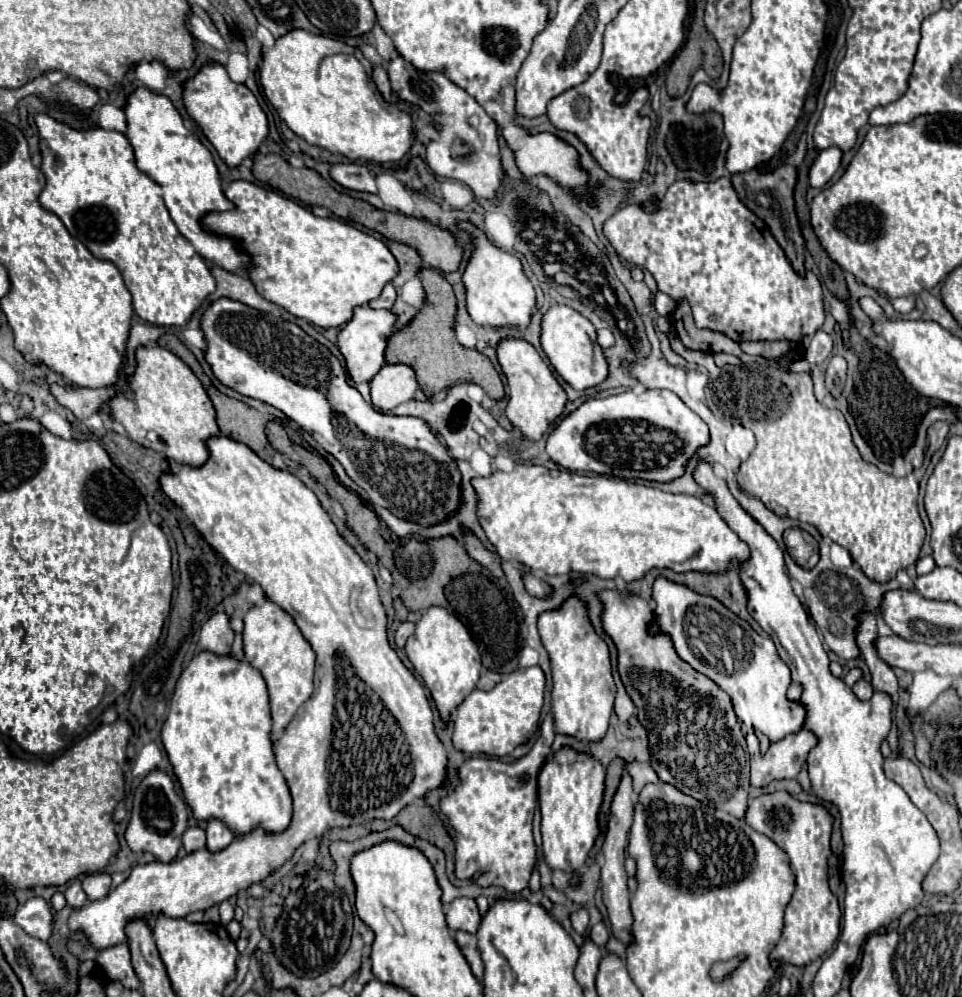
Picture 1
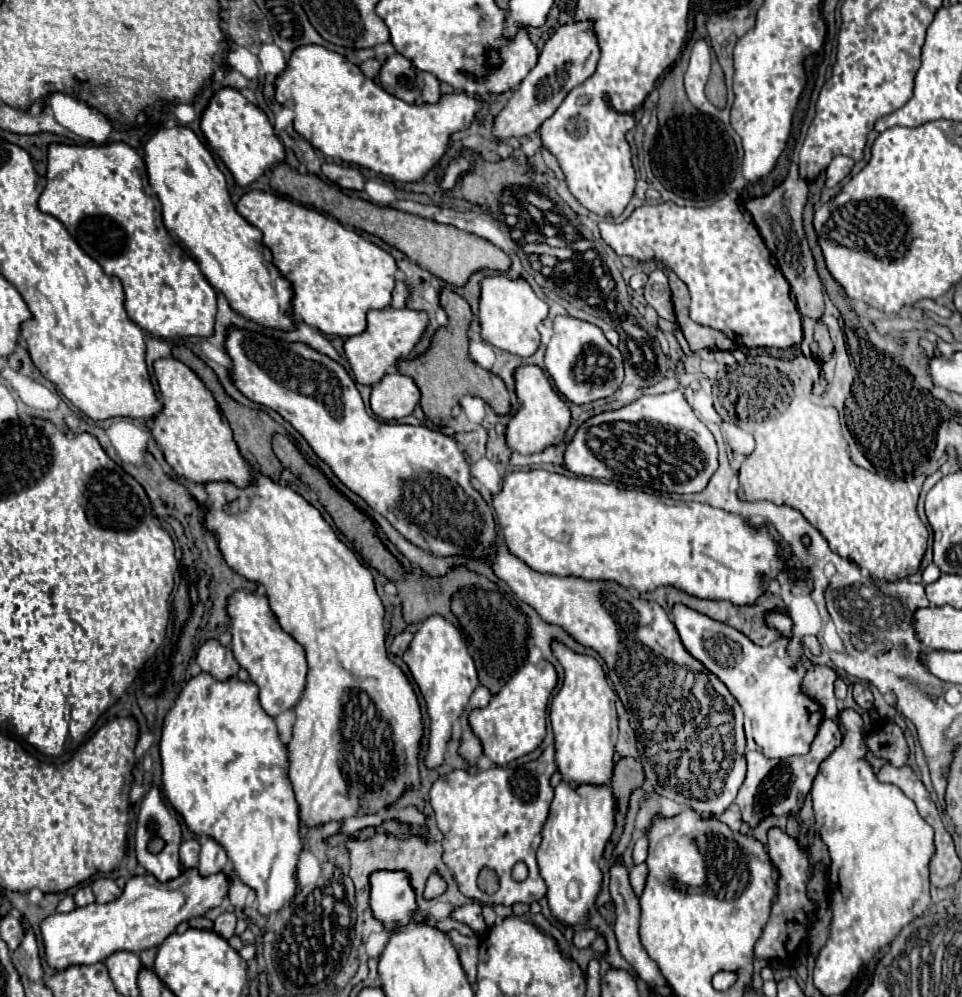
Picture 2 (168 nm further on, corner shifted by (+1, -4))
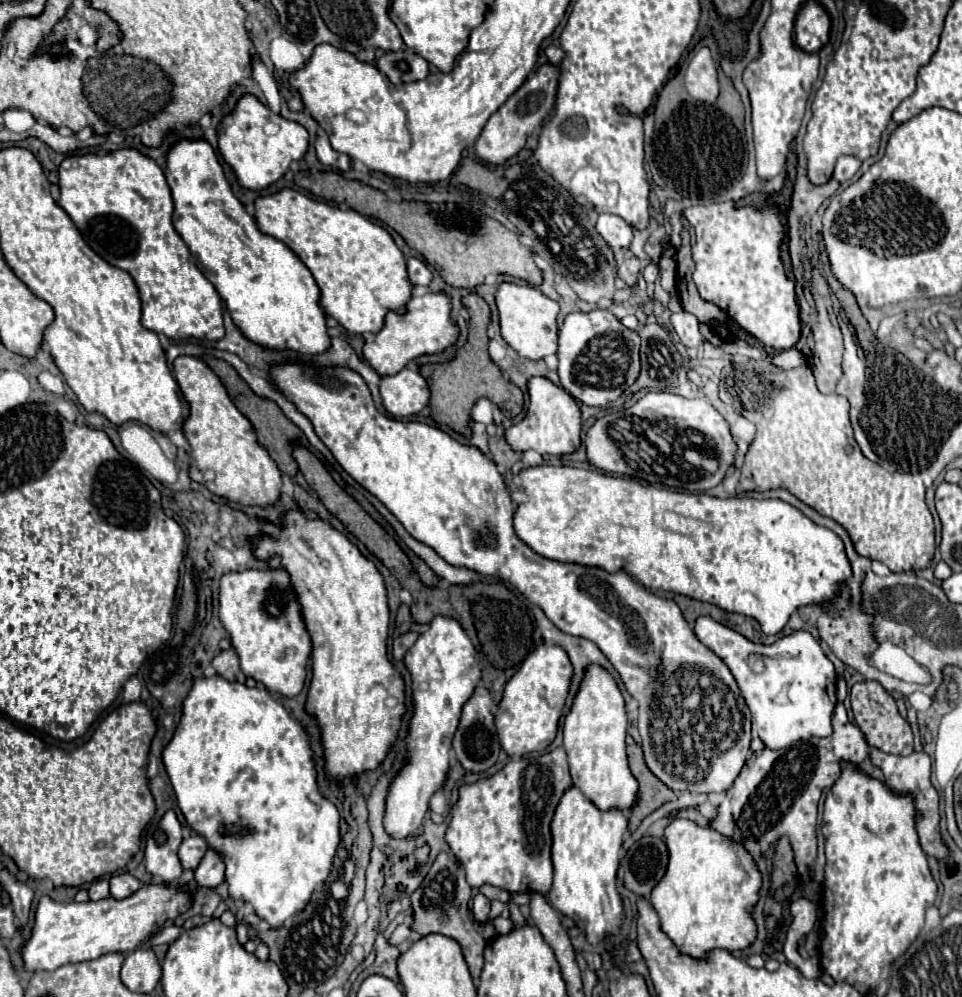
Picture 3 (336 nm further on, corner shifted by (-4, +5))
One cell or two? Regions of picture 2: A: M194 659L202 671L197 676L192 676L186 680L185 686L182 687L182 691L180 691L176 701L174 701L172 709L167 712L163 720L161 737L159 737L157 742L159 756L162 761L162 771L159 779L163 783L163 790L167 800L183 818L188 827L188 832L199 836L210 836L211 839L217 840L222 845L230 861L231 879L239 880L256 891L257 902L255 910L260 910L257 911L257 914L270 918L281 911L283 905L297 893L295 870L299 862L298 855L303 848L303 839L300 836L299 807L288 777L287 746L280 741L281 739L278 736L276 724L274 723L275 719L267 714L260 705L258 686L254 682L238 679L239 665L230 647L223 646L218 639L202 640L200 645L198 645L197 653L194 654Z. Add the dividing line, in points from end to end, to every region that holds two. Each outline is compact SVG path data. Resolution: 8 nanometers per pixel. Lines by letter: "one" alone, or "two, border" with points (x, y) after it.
A: two, border (202, 671), (207, 671), (215, 678), (221, 680), (231, 675), (236, 676)

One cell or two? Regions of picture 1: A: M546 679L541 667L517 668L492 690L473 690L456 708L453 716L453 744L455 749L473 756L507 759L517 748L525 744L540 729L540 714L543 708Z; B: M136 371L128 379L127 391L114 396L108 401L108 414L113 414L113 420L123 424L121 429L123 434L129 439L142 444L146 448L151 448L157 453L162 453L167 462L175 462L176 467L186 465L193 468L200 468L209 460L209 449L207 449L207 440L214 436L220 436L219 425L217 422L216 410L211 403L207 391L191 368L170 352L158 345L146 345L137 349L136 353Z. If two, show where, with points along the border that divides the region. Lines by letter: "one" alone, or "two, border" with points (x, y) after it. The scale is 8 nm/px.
A: one
B: one

